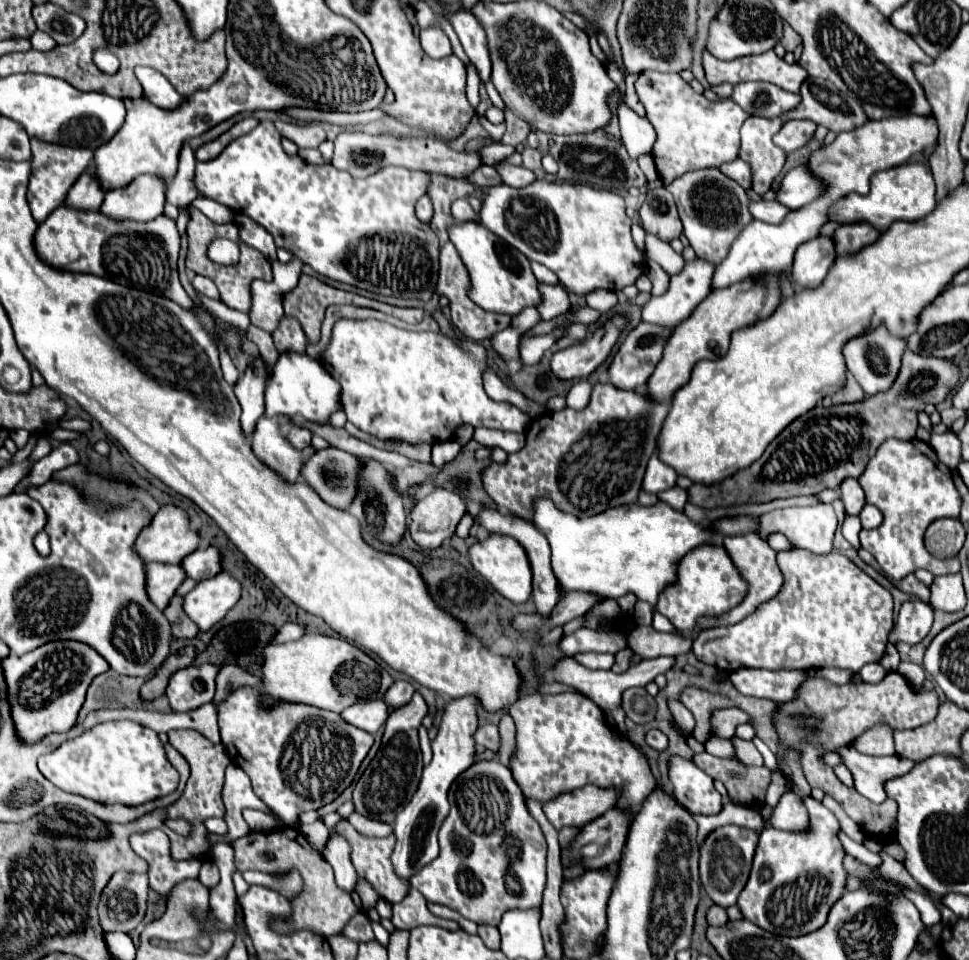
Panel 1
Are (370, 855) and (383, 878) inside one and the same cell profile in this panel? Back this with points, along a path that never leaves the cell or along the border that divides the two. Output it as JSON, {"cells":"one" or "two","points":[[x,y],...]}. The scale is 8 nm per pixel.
{"cells":"one","points":[[376,867]]}

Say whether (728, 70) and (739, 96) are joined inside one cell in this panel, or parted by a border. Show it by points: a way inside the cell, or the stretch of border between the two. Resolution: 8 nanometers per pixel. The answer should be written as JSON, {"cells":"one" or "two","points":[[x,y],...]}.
{"cells":"two","points":[[734,86],[736,84],[747,81],[769,82],[773,85],[776,85],[777,87],[781,87],[781,89],[784,89],[785,91],[800,94]]}

